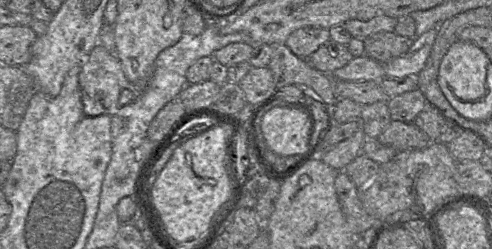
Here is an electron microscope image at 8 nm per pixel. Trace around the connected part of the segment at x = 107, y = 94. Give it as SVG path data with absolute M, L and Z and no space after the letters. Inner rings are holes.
M98 43L81 65L79 85L84 112L90 117L99 115L113 116L117 114L120 111L120 98L124 90L135 94L135 100L139 98L143 91L143 87L134 86L127 79L116 55L108 52Z

